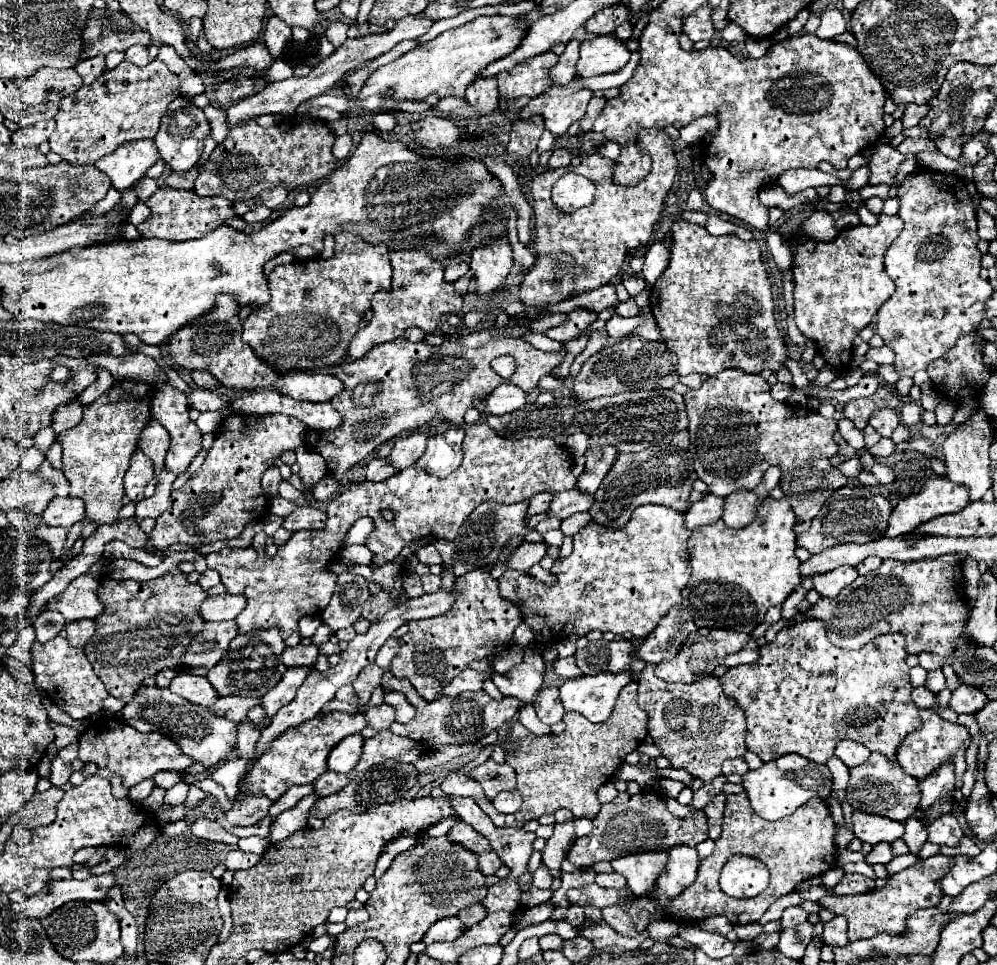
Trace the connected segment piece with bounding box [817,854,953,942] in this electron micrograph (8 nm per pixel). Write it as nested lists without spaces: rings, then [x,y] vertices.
[[[933,856],[927,858],[927,868],[921,868],[921,860],[913,866],[909,866],[907,870],[901,870],[897,874],[893,874],[885,886],[875,888],[871,892],[865,894],[855,894],[855,896],[835,896],[835,894],[827,894],[821,896],[817,900],[817,904],[821,908],[831,910],[837,916],[845,916],[847,924],[849,924],[849,942],[855,940],[863,940],[863,938],[873,938],[877,932],[889,932],[889,934],[901,934],[905,932],[905,922],[907,916],[915,914],[917,910],[923,908],[935,908],[941,898],[943,892],[939,888],[939,878],[943,878],[951,866],[953,866],[953,858],[949,856]]]

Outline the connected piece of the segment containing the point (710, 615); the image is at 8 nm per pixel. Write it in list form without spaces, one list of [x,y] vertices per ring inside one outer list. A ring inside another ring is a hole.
[[[765,498],[755,520],[745,528],[733,530],[717,520],[693,530],[691,538],[687,540],[687,550],[691,554],[691,578],[683,590],[683,606],[689,610],[689,614],[693,614],[697,628],[725,628],[751,634],[755,626],[763,622],[763,616],[771,606],[779,606],[787,600],[787,596],[801,584],[801,562],[795,556],[795,522],[795,514],[785,498]]]

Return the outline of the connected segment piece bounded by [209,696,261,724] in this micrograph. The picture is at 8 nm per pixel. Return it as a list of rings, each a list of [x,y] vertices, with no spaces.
[[[225,696],[219,698],[209,710],[213,710],[213,714],[221,714],[223,718],[229,718],[231,722],[239,724],[245,720],[245,714],[249,708],[257,706],[261,700],[259,698],[245,698],[245,696]]]

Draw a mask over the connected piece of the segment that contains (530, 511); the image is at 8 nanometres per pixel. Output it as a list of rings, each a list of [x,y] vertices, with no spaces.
[[[543,492],[543,494],[535,494],[531,500],[529,500],[529,508],[527,508],[527,514],[525,514],[525,520],[529,520],[531,516],[535,514],[543,514],[549,506],[549,500],[551,500],[551,494]]]

